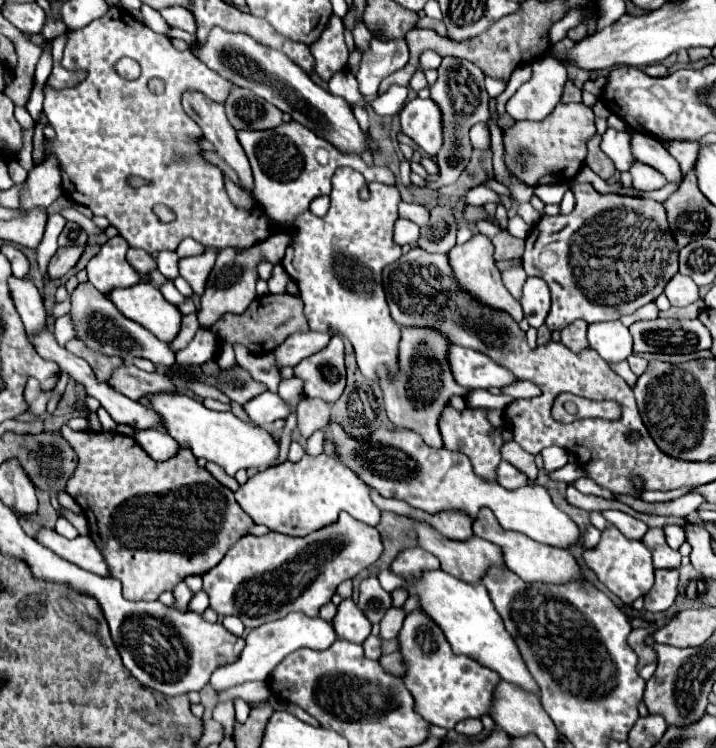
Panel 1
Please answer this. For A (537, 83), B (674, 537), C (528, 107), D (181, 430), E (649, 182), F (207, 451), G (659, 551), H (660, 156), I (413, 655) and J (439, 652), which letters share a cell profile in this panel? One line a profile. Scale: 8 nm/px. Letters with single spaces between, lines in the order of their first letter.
A C
B
D F
E
G
H
I J

